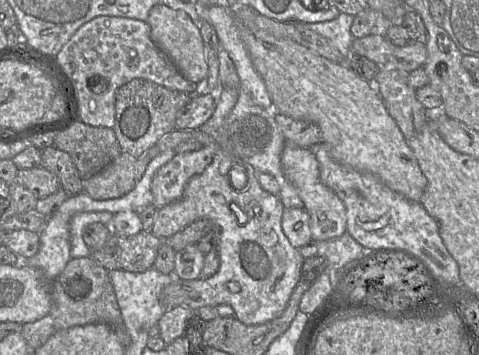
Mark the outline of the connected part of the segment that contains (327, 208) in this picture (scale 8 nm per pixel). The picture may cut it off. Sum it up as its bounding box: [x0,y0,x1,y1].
[281,140,347,241]

